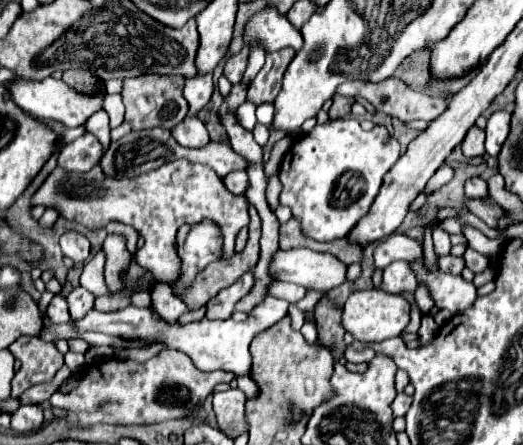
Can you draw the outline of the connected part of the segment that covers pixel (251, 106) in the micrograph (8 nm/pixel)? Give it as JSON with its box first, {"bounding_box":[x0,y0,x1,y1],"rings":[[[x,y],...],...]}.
{"bounding_box":[237,100,257,130],"rings":[[[245,100],[239,108],[237,108],[237,118],[239,118],[239,122],[247,128],[247,130],[253,130],[253,126],[255,126],[255,122],[257,122],[257,118],[255,118],[255,102],[251,102],[251,100]]]}

